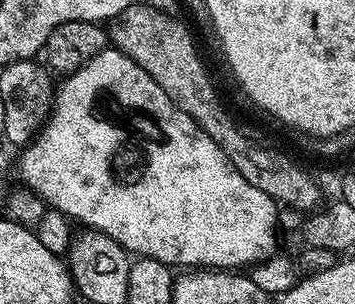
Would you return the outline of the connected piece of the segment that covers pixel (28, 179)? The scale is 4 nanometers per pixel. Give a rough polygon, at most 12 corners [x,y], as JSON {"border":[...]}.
{"border":[[128,55],[69,74],[22,181],[138,257],[238,271],[279,206]]}

